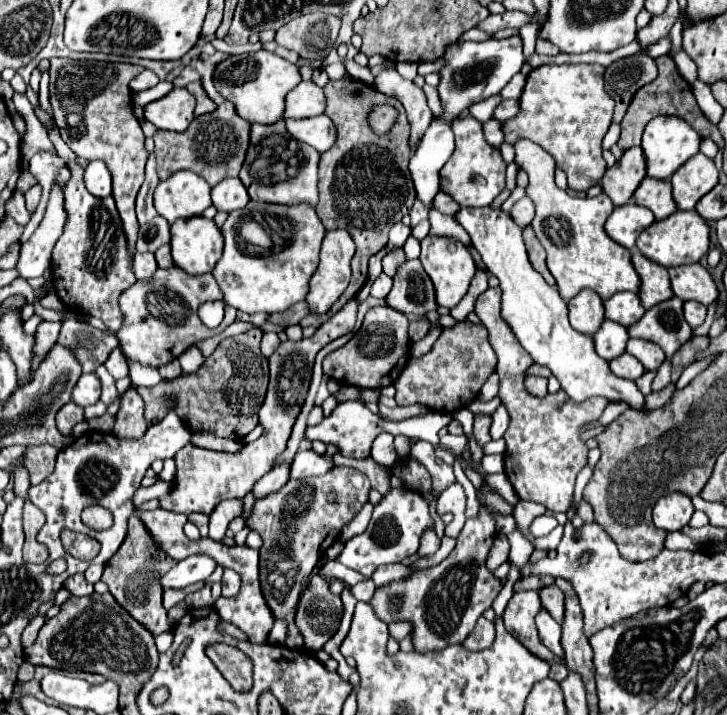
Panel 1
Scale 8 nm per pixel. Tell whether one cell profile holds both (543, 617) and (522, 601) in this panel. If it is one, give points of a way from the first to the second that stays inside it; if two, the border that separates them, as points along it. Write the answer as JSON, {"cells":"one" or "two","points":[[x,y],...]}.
{"cells":"two","points":[[542,607],[535,620],[539,638],[554,655],[564,657]]}

